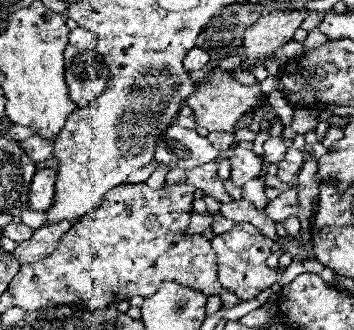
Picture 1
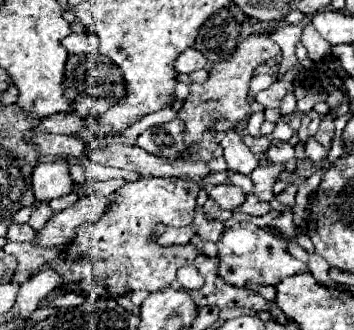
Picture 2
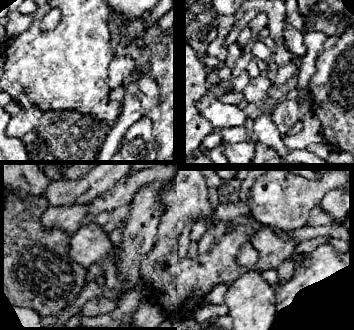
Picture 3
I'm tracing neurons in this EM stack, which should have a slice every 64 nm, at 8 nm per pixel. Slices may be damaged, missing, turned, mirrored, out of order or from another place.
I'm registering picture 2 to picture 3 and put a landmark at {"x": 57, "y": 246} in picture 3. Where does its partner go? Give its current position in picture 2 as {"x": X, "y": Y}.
{"x": 27, "y": 160}

